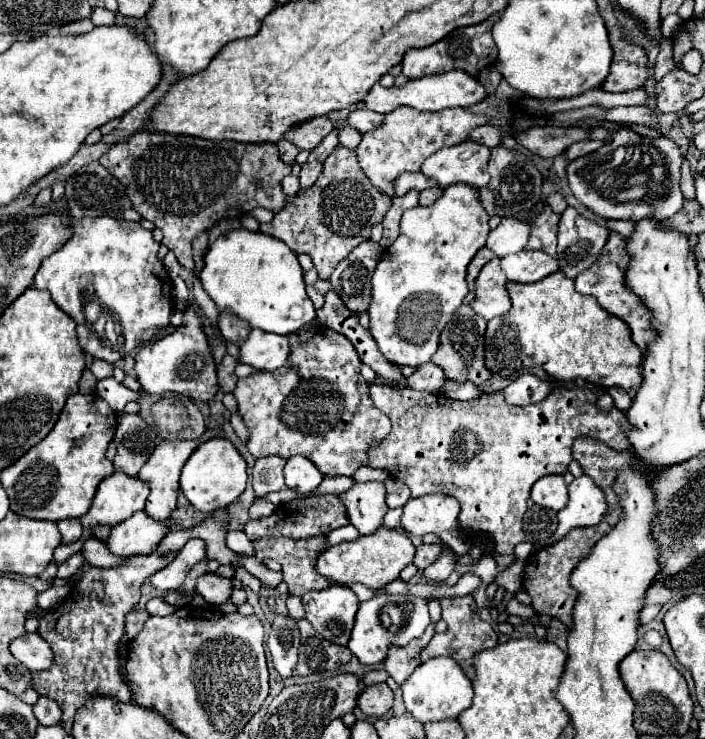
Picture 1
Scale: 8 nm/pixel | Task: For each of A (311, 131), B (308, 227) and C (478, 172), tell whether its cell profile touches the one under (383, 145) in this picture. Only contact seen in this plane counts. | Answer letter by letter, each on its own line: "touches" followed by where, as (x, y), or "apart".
A: apart
B: touches (369, 178)
C: touches (440, 149)

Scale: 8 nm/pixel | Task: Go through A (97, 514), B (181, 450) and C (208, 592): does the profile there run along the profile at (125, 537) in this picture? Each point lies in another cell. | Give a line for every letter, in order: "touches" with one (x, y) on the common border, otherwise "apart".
A: touches (127, 518)
B: touches (154, 517)
C: apart

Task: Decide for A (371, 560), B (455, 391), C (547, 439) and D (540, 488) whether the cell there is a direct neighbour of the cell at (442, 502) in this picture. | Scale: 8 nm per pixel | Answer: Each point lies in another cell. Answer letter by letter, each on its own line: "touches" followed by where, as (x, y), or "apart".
A: touches (404, 531)
B: apart
C: touches (459, 510)
D: apart

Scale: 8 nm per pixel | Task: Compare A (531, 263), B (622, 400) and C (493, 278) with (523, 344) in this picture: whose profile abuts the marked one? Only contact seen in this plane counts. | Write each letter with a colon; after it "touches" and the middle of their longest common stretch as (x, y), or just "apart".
A: touches (534, 281)
B: touches (618, 387)
C: touches (510, 304)

